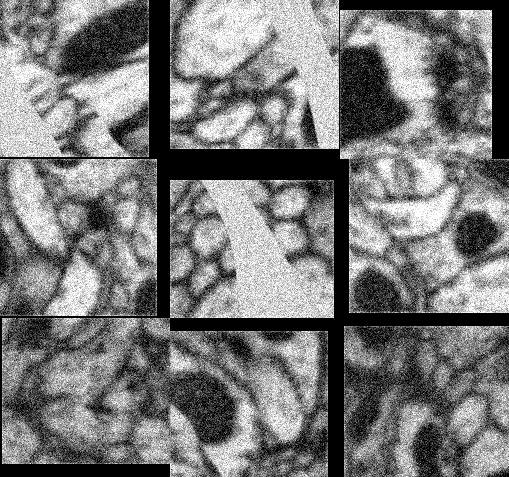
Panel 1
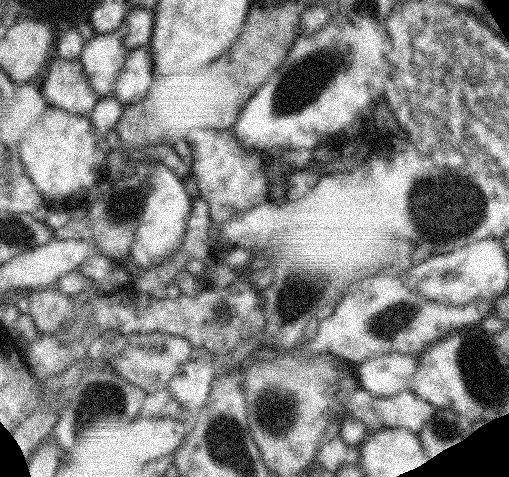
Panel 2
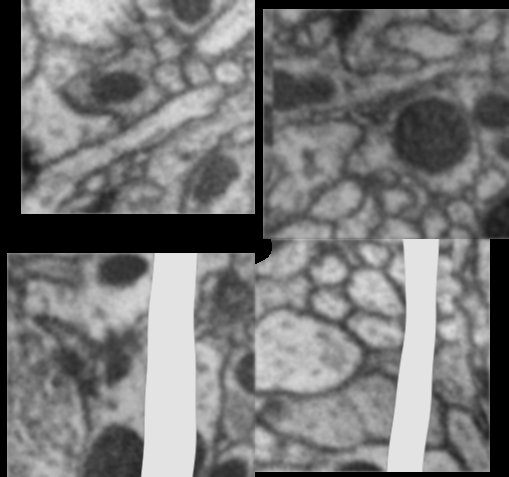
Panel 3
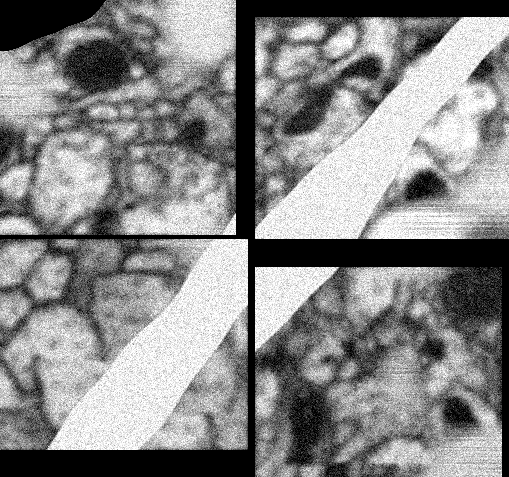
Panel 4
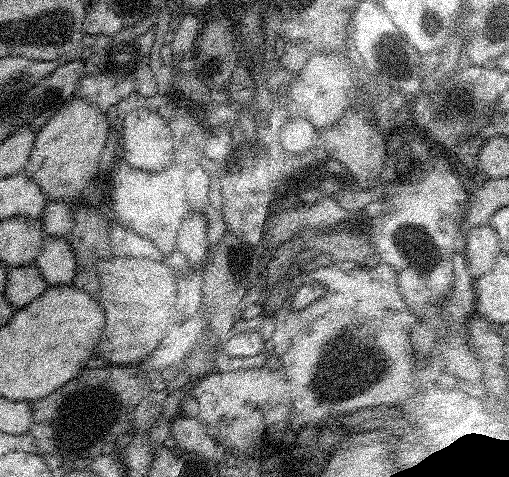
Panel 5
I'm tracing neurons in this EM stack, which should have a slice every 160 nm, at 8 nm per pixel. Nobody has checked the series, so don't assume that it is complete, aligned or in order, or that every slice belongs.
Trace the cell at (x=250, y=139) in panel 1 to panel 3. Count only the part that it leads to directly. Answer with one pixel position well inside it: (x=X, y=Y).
(x=256, y=443)

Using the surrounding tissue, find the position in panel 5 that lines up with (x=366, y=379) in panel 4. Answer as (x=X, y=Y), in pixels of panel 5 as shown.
(x=308, y=208)

